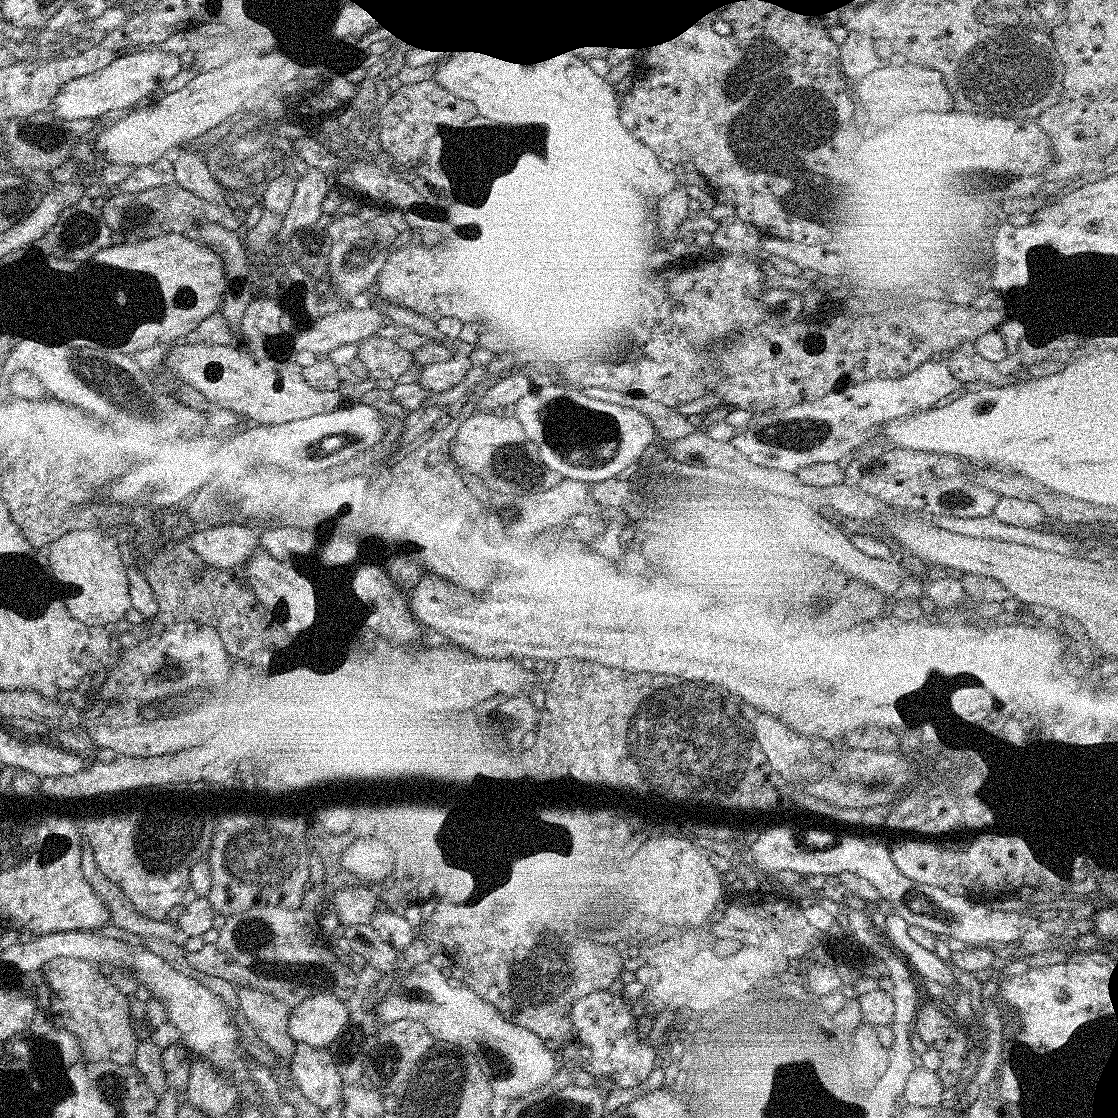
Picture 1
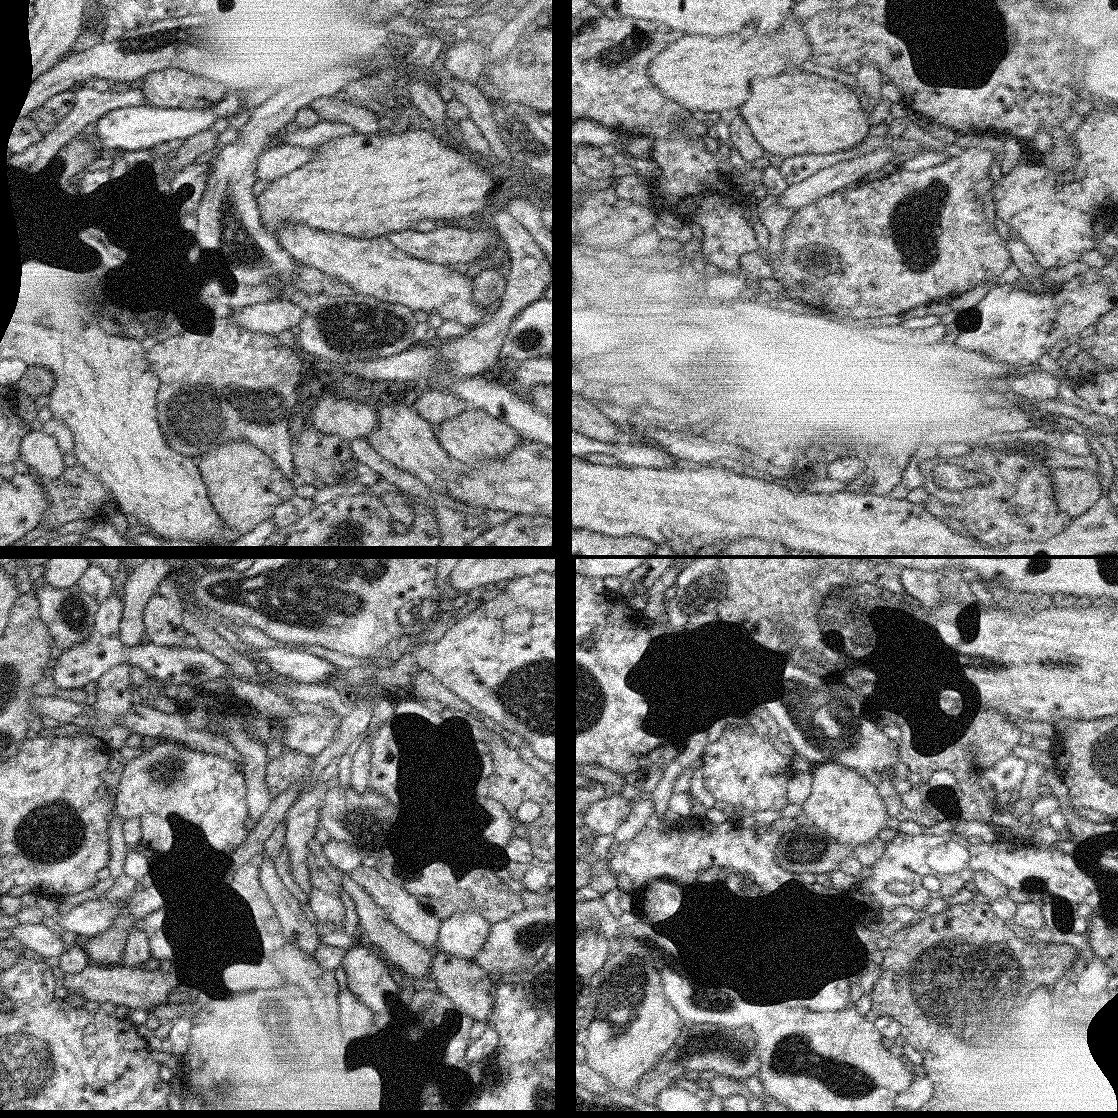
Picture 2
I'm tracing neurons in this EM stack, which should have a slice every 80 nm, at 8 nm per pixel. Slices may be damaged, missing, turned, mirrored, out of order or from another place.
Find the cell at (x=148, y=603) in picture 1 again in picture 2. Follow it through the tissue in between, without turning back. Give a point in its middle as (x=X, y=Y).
(x=219, y=383)

